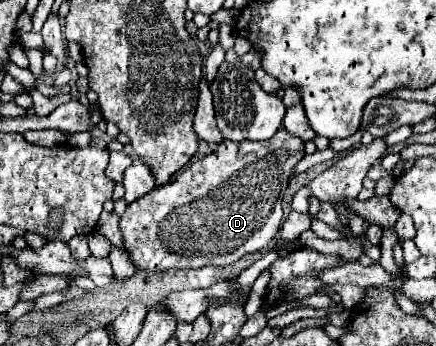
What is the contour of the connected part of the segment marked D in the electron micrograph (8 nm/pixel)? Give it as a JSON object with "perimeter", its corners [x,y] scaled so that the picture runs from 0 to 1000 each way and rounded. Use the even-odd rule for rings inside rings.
{"perimeter":[[[642,370],[615,410],[578,410],[578,405],[528,410],[528,405],[514,405],[500,422],[500,434],[491,434],[472,457],[445,468],[440,480],[431,480],[417,503],[408,503],[404,520],[394,520],[394,526],[385,526],[376,538],[362,538],[358,549],[349,549],[349,561],[335,561],[335,566],[317,572],[312,584],[294,590],[294,601],[289,601],[289,613],[280,618],[280,636],[275,636],[275,665],[284,676],[284,717],[298,728],[303,757],[317,775],[349,780],[349,786],[372,786],[372,780],[394,780],[394,775],[459,775],[459,769],[477,769],[477,763],[523,769],[523,763],[550,751],[555,740],[564,740],[564,734],[578,734],[578,728],[592,728],[592,723],[610,717],[619,705],[619,694],[633,682],[633,671],[638,671],[638,659],[647,647],[647,566],[651,566],[651,555],[661,543],[661,526],[670,514],[670,491],[693,462],[693,451],[697,451],[697,410],[688,399],[674,399],[651,370]],[[450,647],[468,647],[463,676],[445,676]]]}

